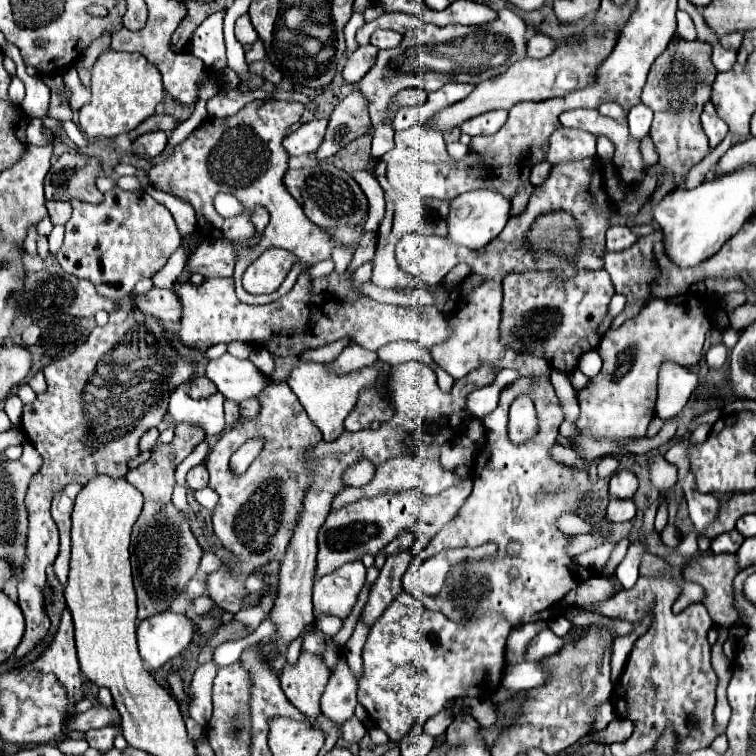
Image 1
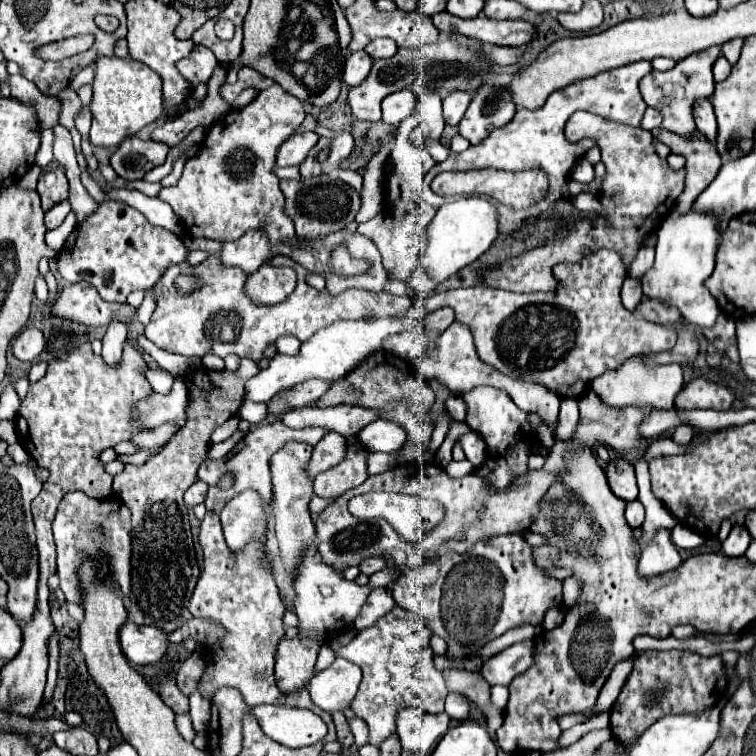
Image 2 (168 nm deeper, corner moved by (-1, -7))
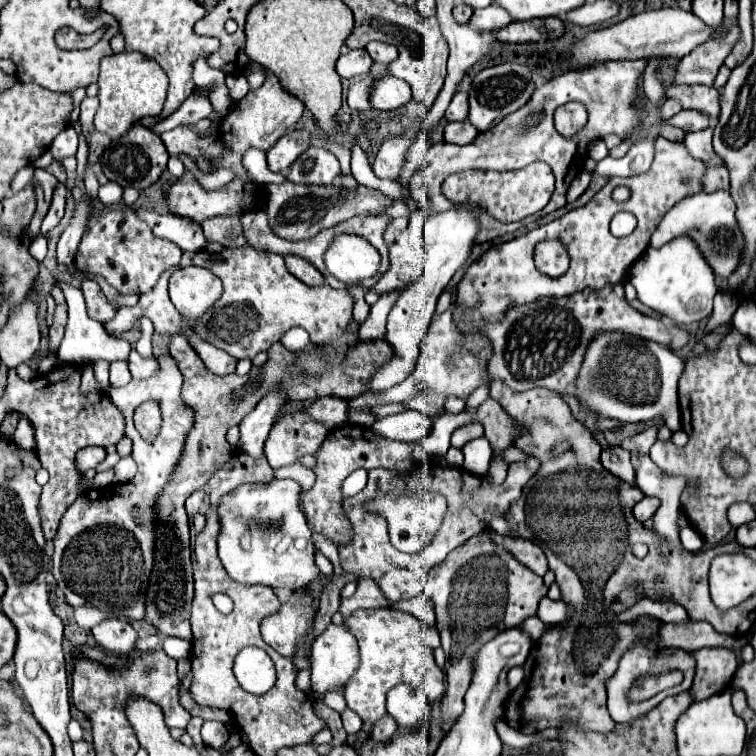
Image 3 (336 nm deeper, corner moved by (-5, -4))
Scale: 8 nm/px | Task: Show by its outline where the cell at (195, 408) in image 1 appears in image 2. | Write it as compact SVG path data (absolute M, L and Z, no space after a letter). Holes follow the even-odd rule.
M147 367L145 369L145 379L151 383L153 391L163 393L163 395L169 393L169 389L171 389L171 385L175 381L173 373L169 373L169 371L161 369L161 367Z

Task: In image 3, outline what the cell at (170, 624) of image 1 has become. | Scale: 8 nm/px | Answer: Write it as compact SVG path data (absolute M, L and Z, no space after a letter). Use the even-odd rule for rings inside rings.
M107 618L101 624L97 624L93 630L93 636L97 644L109 652L115 654L131 654L135 652L137 642L137 630L119 618Z

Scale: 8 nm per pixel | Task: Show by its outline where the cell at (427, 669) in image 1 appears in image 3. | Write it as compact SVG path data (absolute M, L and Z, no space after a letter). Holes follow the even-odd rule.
M375 608L375 610L357 610L351 618L345 620L349 630L357 636L361 664L357 674L349 680L343 694L347 706L361 716L363 722L375 724L381 716L387 714L385 696L397 684L409 684L421 688L429 702L439 702L445 696L445 674L435 664L433 650L417 640L417 630L421 622L401 610L393 608Z

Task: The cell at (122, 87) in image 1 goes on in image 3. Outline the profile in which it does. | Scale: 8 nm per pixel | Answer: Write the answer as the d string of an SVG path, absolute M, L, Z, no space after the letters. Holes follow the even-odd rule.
M139 52L111 54L101 60L99 74L99 110L95 114L95 128L109 138L121 138L133 124L145 116L159 116L167 96L167 74L161 66Z

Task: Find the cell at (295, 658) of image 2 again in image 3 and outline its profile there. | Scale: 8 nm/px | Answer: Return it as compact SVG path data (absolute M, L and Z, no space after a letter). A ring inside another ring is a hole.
M291 594L277 614L261 622L261 636L281 656L293 660L297 640L305 640L305 636L309 636L313 614L315 610L309 594Z

